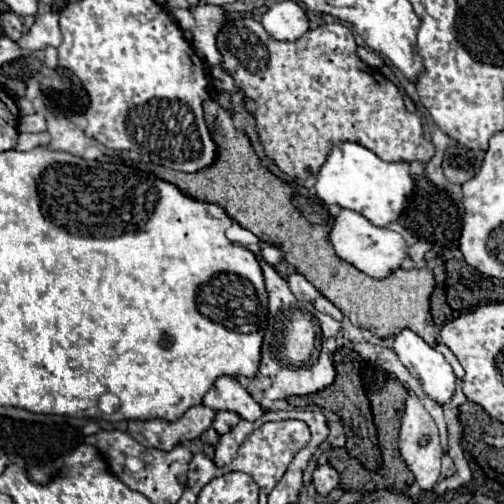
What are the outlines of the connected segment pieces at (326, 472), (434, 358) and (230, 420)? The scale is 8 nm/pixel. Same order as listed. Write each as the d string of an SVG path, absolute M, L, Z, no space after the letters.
M330 464L316 466L312 478L314 478L312 482L314 482L320 496L326 496L330 490L334 490L338 486L338 472Z
M402 330L394 338L394 352L408 372L420 380L426 396L436 404L446 404L452 400L456 390L456 376L444 356L426 344L416 332Z
M222 410L222 412L216 414L212 426L214 426L214 430L216 430L218 434L224 434L224 432L228 432L232 426L236 426L238 420L240 420L240 416L238 416L236 412L226 412L226 410Z

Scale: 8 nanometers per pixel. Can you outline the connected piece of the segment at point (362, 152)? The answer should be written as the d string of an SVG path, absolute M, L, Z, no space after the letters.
M340 142L330 150L324 166L318 172L314 188L324 204L336 204L340 208L354 210L368 218L374 226L386 226L398 220L402 214L406 196L412 192L414 182L408 174L406 162L384 162L356 142Z

